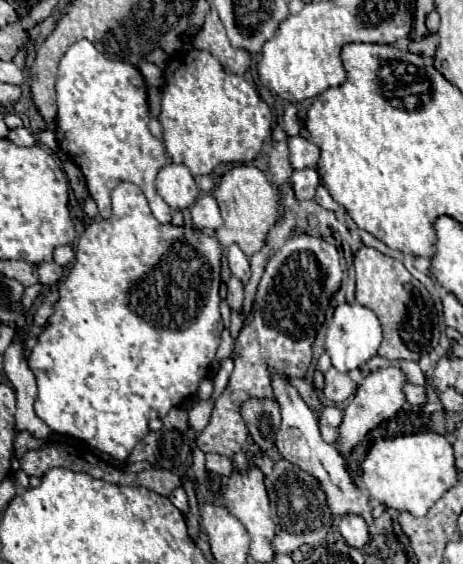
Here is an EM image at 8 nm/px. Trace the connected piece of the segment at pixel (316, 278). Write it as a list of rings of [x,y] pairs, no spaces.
[[[291,233],[285,243],[267,261],[265,273],[259,281],[251,313],[245,317],[243,329],[233,343],[235,369],[229,385],[215,401],[213,415],[205,431],[195,441],[203,453],[219,453],[233,457],[249,441],[247,425],[241,417],[241,405],[249,399],[275,399],[271,375],[305,377],[313,359],[313,341],[317,329],[325,321],[325,311],[333,293],[343,283],[343,269],[335,245],[321,237]]]

